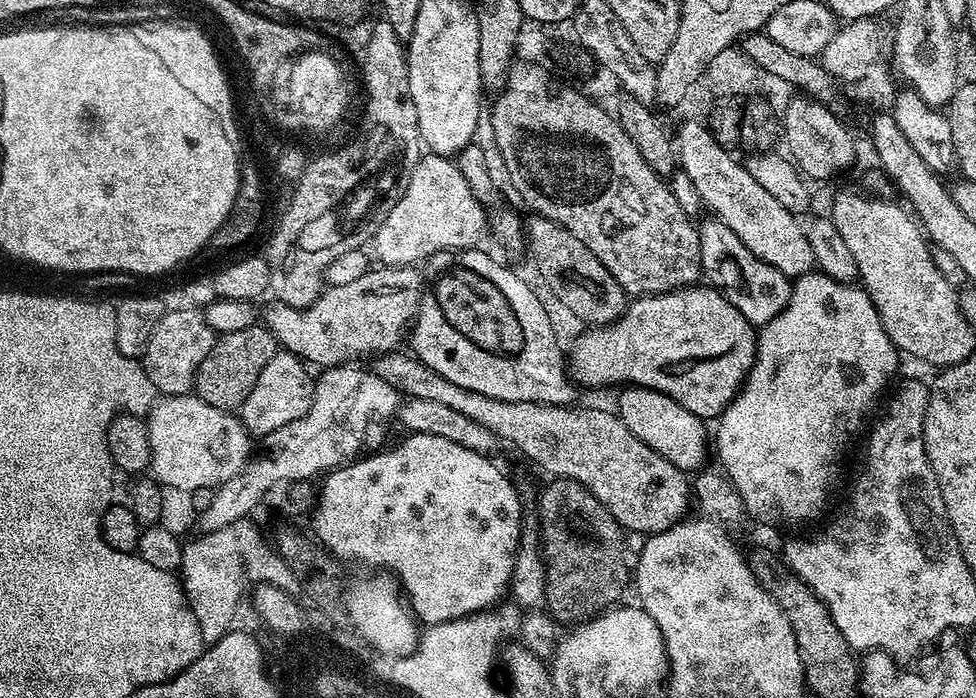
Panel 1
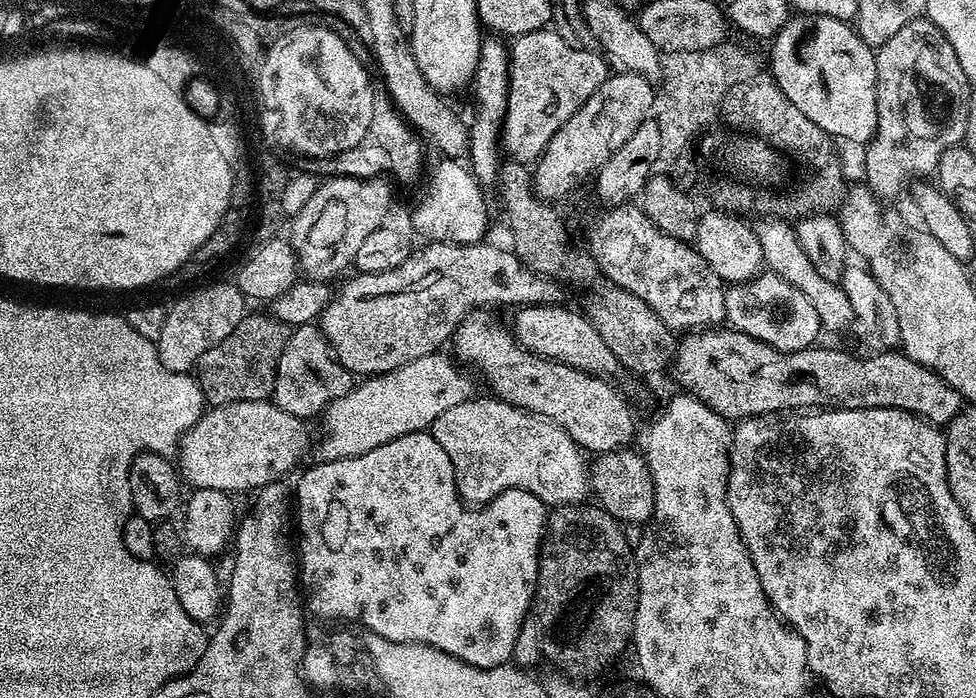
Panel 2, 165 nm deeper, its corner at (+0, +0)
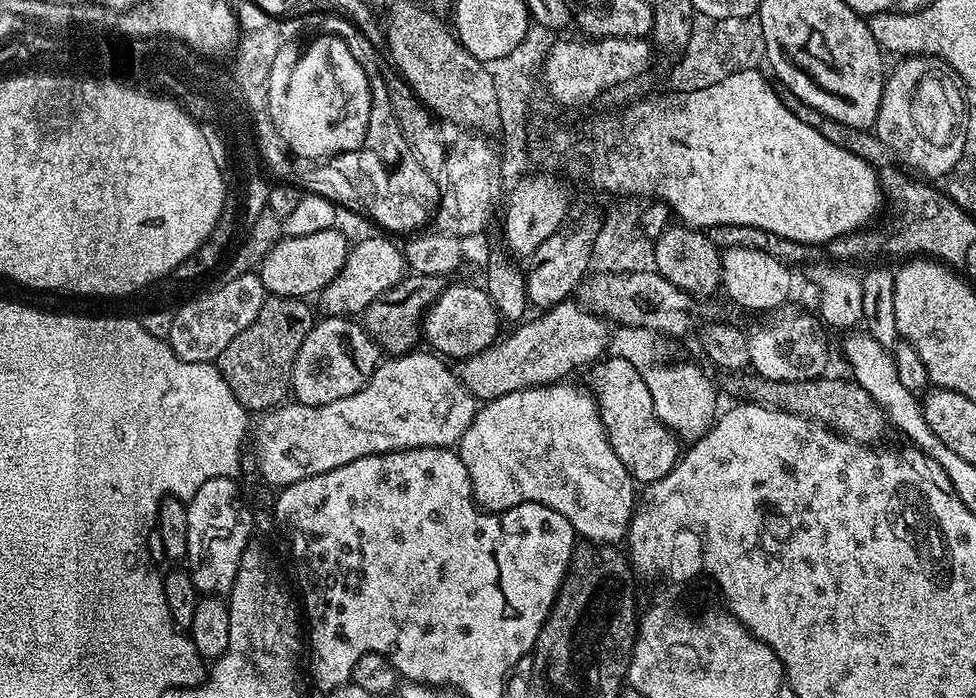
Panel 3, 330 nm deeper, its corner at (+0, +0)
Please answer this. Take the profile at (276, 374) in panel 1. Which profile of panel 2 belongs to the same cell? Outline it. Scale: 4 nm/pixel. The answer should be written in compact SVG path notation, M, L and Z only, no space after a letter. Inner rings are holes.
M315 323L304 324L288 332L282 358L278 358L278 370L274 378L271 401L286 414L309 418L319 417L328 405L342 398L354 387L353 373L346 371L328 347L328 340Z

